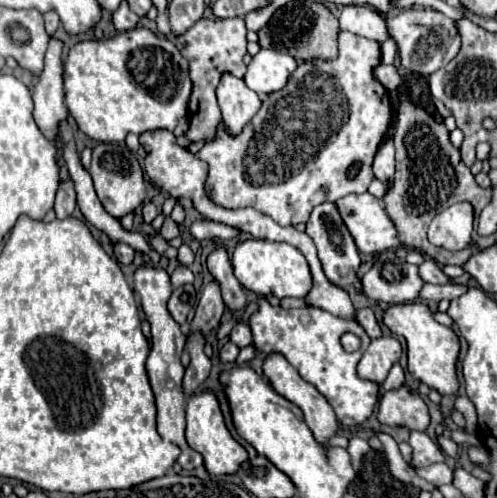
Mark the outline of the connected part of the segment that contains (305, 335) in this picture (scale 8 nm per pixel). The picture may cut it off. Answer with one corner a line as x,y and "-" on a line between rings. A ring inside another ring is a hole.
259,296
259,310
251,314
249,326
253,332
255,348
263,352
281,352
293,368
301,374
303,380
317,386
317,390
327,398
327,402
337,410
337,420
345,426
359,426
371,414
379,400
379,384
369,382
357,376
357,362
361,360
363,352
367,350
371,338
359,326
357,320
337,318
321,308
295,308
285,310
281,306
271,306
265,296
-
351,332
363,340
361,350
349,354
341,346
341,336

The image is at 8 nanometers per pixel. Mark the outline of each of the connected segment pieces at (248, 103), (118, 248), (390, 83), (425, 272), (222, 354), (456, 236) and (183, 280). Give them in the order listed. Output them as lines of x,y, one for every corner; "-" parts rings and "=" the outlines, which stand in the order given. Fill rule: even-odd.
223,74
221,78
217,86
217,102
223,112
223,126
227,134
233,136
241,134
243,126
251,122
261,106
259,96
247,88
241,78
235,78
231,74
=
113,244
113,250
115,250
115,256
117,256
117,260
119,260
121,264
129,266
129,264
133,262
135,250
133,250
131,246
127,246
127,244
=
385,64
377,66
377,68
375,68
375,78
377,78
387,90
395,90
395,88
401,84
401,76
399,76
399,72
397,72
397,68
395,68
393,64
389,64
389,66
385,66
=
427,258
427,260
419,266
419,274
421,274
421,278
423,278
425,282
429,282
429,284
451,284
451,282
453,282
453,278
449,278
449,276
441,270
441,266
439,266
437,262
433,262
431,258
=
227,342
227,344
219,350
219,360
221,360
221,362
235,362
237,354
239,354
239,348
237,348
233,342
=
457,202
439,212
429,226
429,242
445,250
463,250
471,242
473,206
=
177,266
175,272
171,274
171,284
173,288
177,286
183,286
183,284
192,284
194,282
195,276
187,266

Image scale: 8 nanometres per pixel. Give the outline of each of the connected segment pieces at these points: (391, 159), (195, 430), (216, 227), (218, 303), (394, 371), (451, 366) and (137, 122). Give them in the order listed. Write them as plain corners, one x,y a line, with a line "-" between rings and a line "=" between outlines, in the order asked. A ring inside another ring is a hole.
391,136
379,148
379,154
377,154
375,162
373,162
373,172
375,172
375,178
379,178
385,184
389,184
393,180
393,172
395,172
395,146
393,146
393,138
=
211,390
193,394
187,400
187,442
193,450
197,450
203,456
207,472
215,476
235,474
241,462
247,460
247,450
227,430
225,418
219,408
219,400
=
195,220
190,226
190,233
197,240
205,240
205,238
221,238
221,240
229,240
233,236
237,236
237,232
221,222
213,222
213,220
=
211,280
209,284
205,284
201,292
201,298
195,310
195,318
191,322
191,332
201,330
207,336
215,326
219,326
223,310
225,310
225,304
221,298
221,288
215,280
=
395,364
395,366
391,368
391,372
389,372
389,376
385,378
385,382
383,382
383,388
385,388
385,390
393,390
393,388
399,388
403,382
405,382
403,368
401,368
399,364
=
395,304
389,310
385,310
383,316
385,326
395,334
403,336
407,340
409,348
409,372
419,382
425,382
429,388
437,390
439,394
457,394
459,380
457,380
457,356
459,356
459,338
457,334
439,324
427,304
=
133,28
109,40
79,42
69,50
69,56
65,61
65,90
67,90
65,104
71,116
77,120
79,128
93,140
123,142
129,132
143,134
159,128
173,132
177,122
187,116
187,104
191,94
189,62
181,56
177,46
165,36
157,36
147,28
-
151,54
153,54
153,80
149,80

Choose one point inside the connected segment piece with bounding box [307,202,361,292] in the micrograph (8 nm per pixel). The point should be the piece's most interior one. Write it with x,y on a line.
337,251

